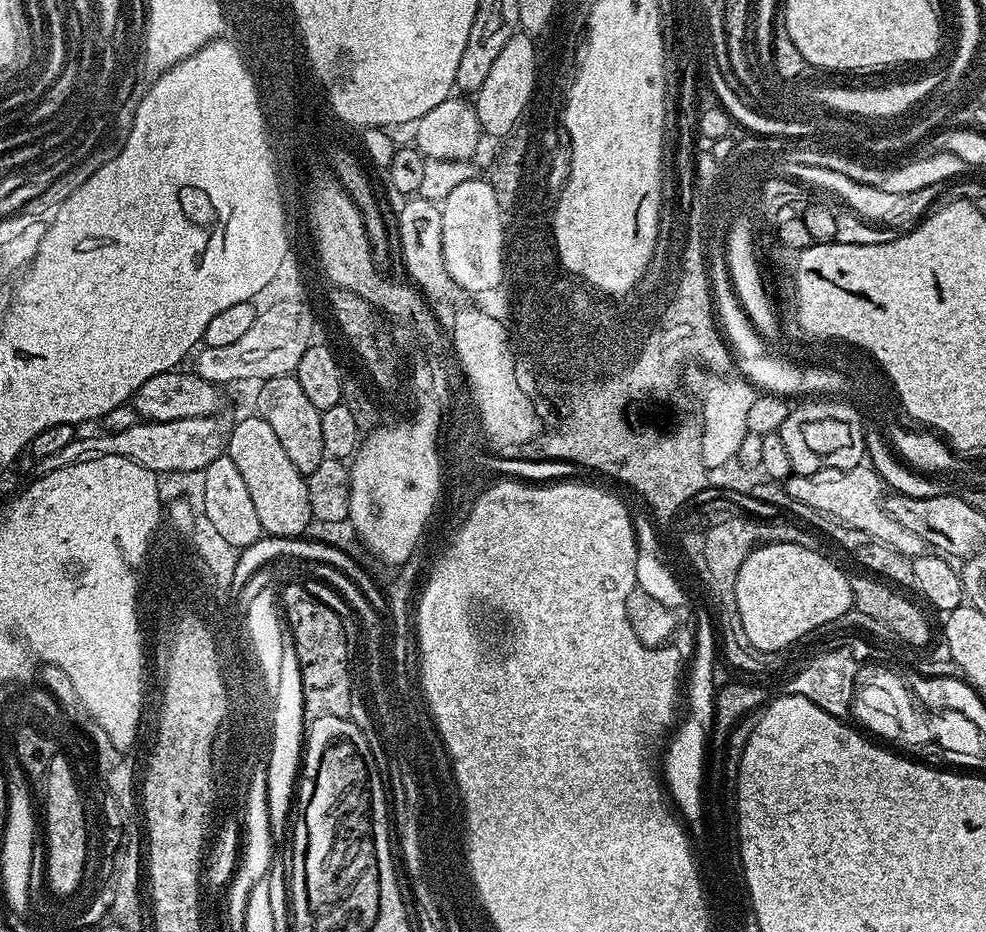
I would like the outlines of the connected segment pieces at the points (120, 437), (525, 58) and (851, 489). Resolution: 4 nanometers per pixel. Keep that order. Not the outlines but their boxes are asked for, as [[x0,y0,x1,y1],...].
[[33,414,231,476],[474,34,538,138],[785,464,927,558]]

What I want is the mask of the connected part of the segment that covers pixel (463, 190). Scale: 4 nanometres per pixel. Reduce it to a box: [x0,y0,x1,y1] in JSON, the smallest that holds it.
[440,178,500,294]

